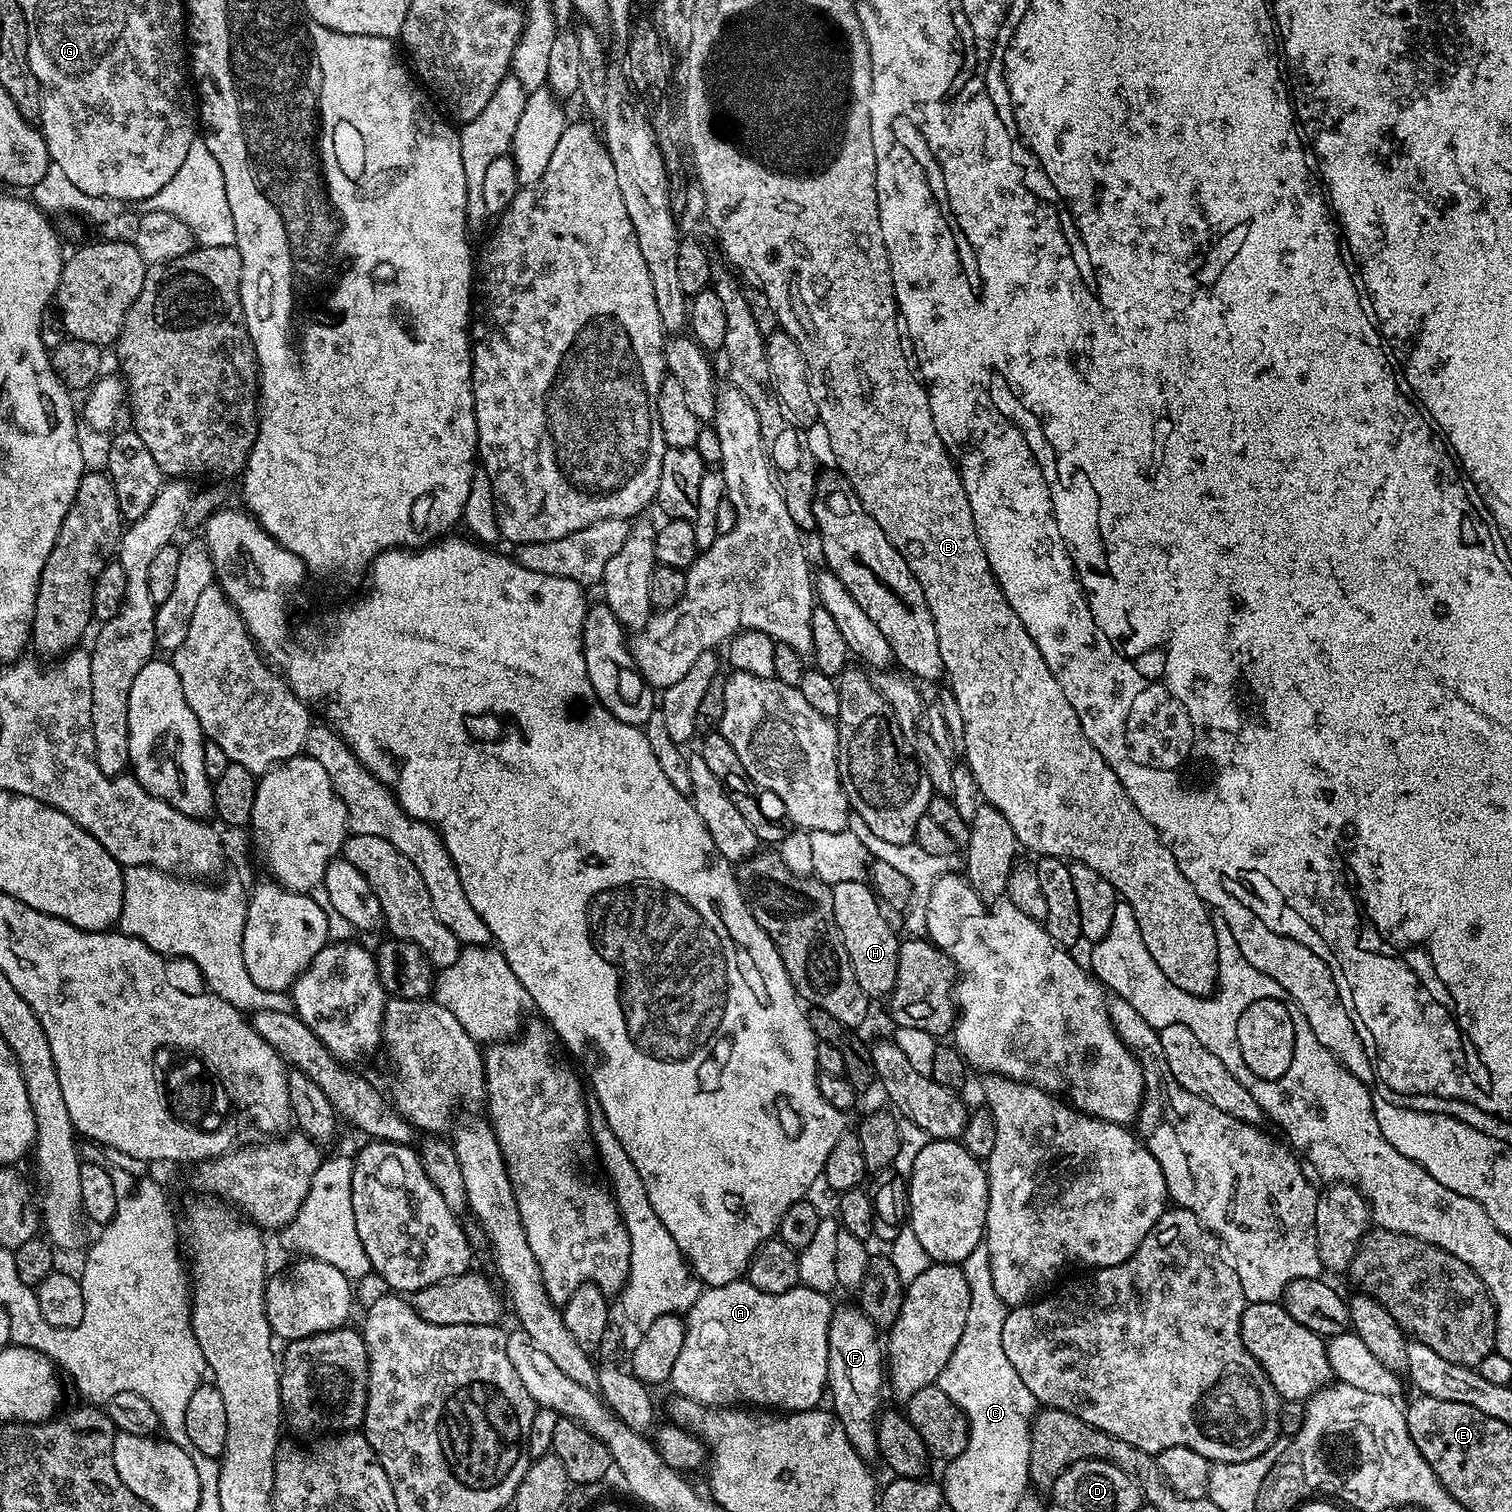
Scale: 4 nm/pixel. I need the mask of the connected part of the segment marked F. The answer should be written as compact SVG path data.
M855 1303L833 1307L828 1335L828 1387L831 1407L842 1422L842 1430L863 1460L877 1459L880 1446L876 1421L882 1411L880 1395L886 1392L886 1352L878 1330Z

